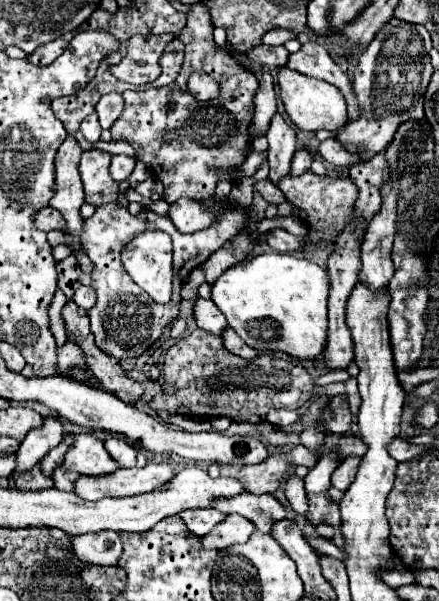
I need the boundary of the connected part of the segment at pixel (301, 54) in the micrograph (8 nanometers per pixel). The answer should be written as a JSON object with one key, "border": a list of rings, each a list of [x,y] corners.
{"border":[[[316,42],[302,44],[302,48],[296,54],[290,54],[288,68],[296,70],[300,74],[306,74],[306,76],[312,76],[312,78],[322,78],[322,80],[334,84],[342,92],[342,96],[346,100],[348,120],[356,120],[356,116],[360,114],[360,108],[358,108],[358,100],[356,100],[352,82],[334,64],[330,54],[320,44],[316,44]]]}

